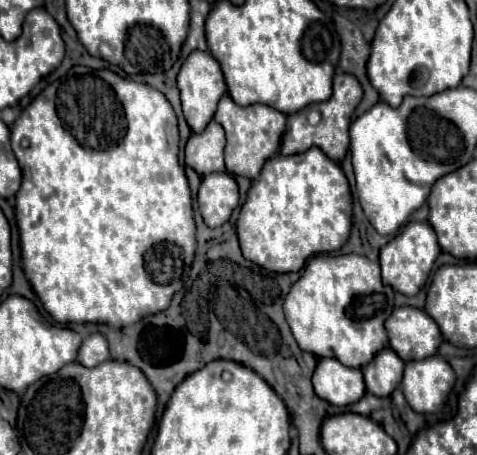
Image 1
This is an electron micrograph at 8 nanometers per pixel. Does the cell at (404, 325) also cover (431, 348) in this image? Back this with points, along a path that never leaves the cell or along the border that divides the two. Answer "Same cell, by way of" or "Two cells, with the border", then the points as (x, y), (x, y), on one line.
Same cell, by way of (418, 338)

